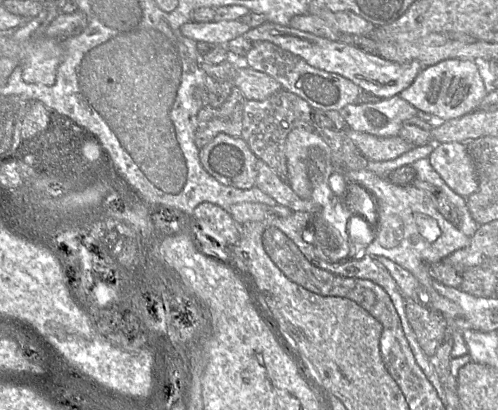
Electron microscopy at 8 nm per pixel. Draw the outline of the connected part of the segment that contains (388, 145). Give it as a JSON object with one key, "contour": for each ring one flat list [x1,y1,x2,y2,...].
{"contour":[[347,124,344,130,368,161,392,160,415,147,400,136,378,137,355,131,347,127]]}

